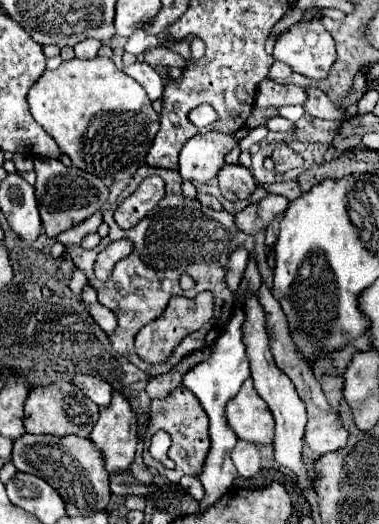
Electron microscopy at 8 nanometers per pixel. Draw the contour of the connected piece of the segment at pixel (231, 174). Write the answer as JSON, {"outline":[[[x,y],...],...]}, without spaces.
{"outline":[[[226,164],[218,172],[218,184],[220,184],[222,196],[230,202],[250,198],[250,194],[256,190],[256,182],[254,182],[250,170],[244,168],[242,164],[236,164],[236,166]]]}

